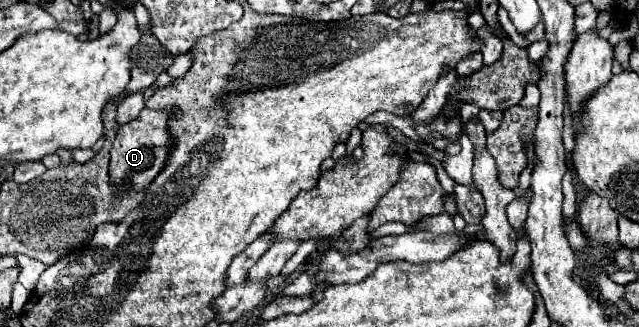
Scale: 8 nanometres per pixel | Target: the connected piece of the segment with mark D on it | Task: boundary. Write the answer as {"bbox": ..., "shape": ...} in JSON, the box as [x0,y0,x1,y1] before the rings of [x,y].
{"bbox":[110,107,174,191],"shape":[[[144,107],[136,119],[124,123],[118,129],[116,141],[110,151],[112,183],[122,183],[126,179],[132,179],[132,187],[136,191],[142,191],[154,181],[154,177],[166,167],[166,159],[174,145],[174,137],[168,127],[170,119],[172,119],[172,111],[156,111],[156,109]]]}

